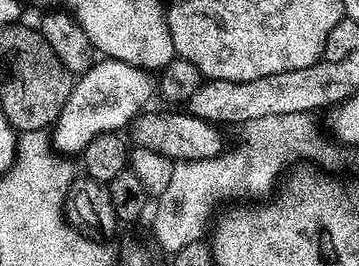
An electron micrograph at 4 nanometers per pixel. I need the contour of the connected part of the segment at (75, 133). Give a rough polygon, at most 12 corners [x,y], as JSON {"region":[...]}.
{"region":[[101,58],[73,82],[51,146],[79,156],[154,99],[149,72]]}

